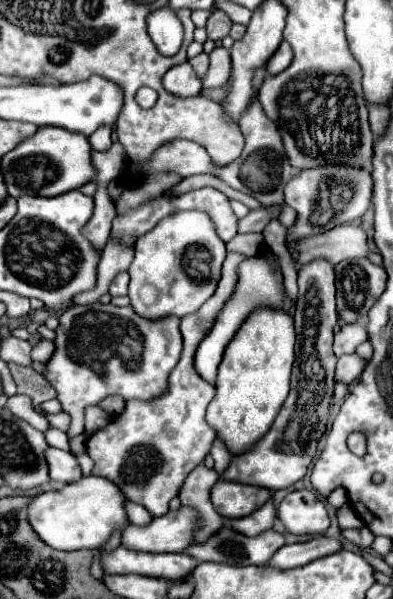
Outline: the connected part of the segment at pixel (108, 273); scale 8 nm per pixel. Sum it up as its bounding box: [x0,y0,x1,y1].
[71,239,133,305]

